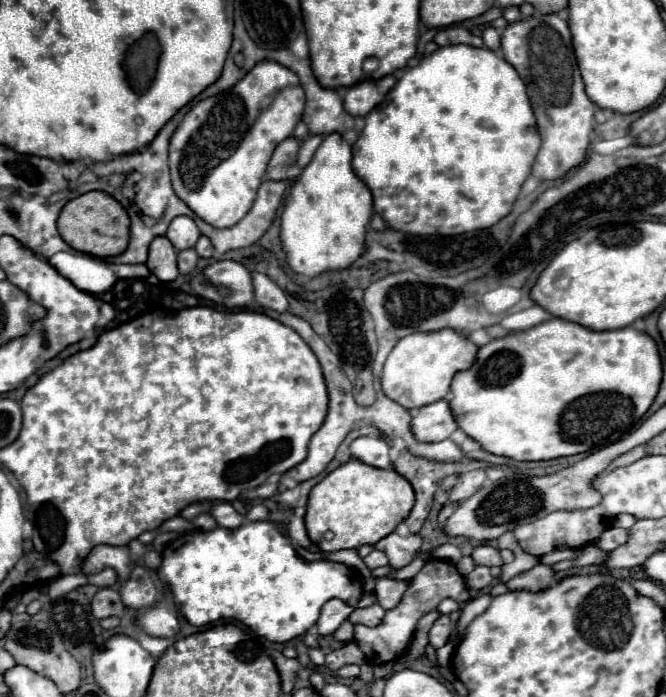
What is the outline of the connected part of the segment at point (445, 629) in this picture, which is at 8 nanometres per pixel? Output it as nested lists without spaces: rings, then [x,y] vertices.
[[[441,615],[435,623],[433,623],[433,627],[431,627],[431,633],[429,633],[429,643],[437,649],[437,647],[443,647],[447,641],[449,641],[449,637],[451,637],[451,619],[449,619],[449,615]]]

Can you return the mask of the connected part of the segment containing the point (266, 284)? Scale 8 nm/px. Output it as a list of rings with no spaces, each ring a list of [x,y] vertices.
[[[251,273],[253,277],[253,293],[255,293],[255,301],[267,309],[275,309],[275,311],[287,311],[289,303],[285,299],[285,293],[277,287],[277,283],[273,283],[265,273]]]

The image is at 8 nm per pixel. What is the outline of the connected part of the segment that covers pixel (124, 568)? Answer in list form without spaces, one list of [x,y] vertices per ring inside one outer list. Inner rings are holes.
[[[97,545],[89,551],[89,555],[81,563],[81,571],[85,575],[95,575],[103,571],[103,565],[117,571],[119,579],[125,579],[129,575],[133,561],[129,559],[129,545]]]

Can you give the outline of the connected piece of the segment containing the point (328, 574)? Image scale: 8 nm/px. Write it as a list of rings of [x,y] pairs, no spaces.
[[[253,521],[237,529],[215,527],[211,531],[185,533],[171,541],[161,555],[163,561],[157,569],[159,579],[171,587],[177,609],[191,625],[201,627],[219,619],[235,619],[273,643],[285,643],[303,635],[319,619],[319,611],[329,599],[337,597],[357,607],[363,595],[363,583],[355,569],[335,561],[305,561],[273,521]]]

